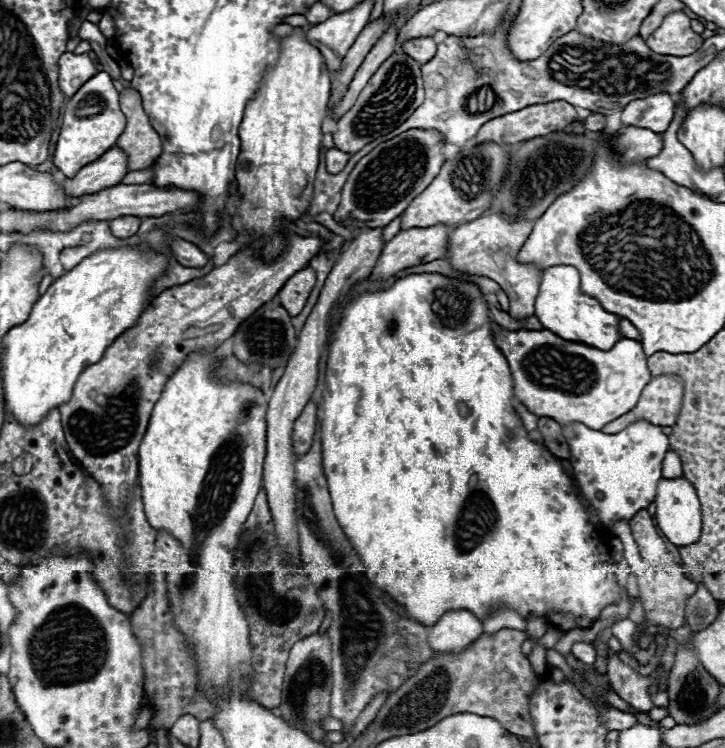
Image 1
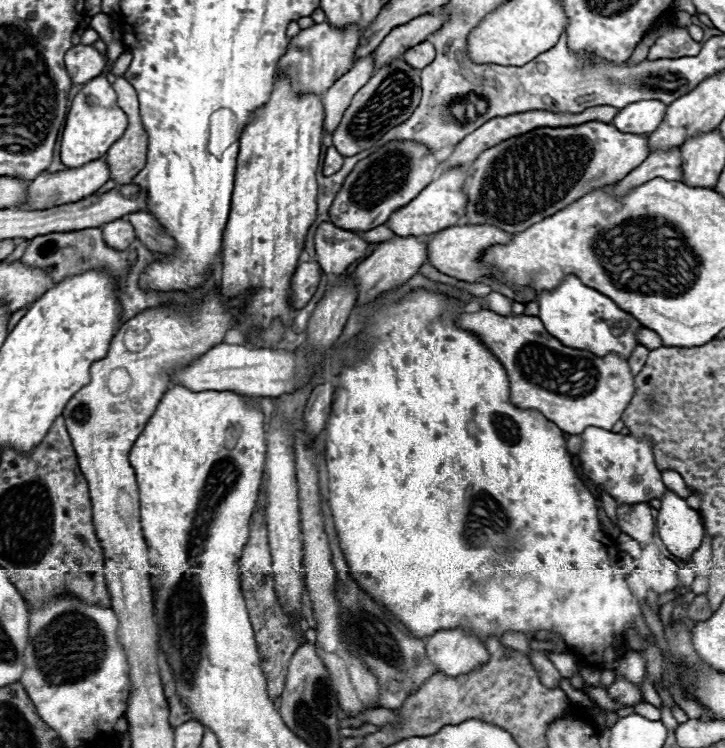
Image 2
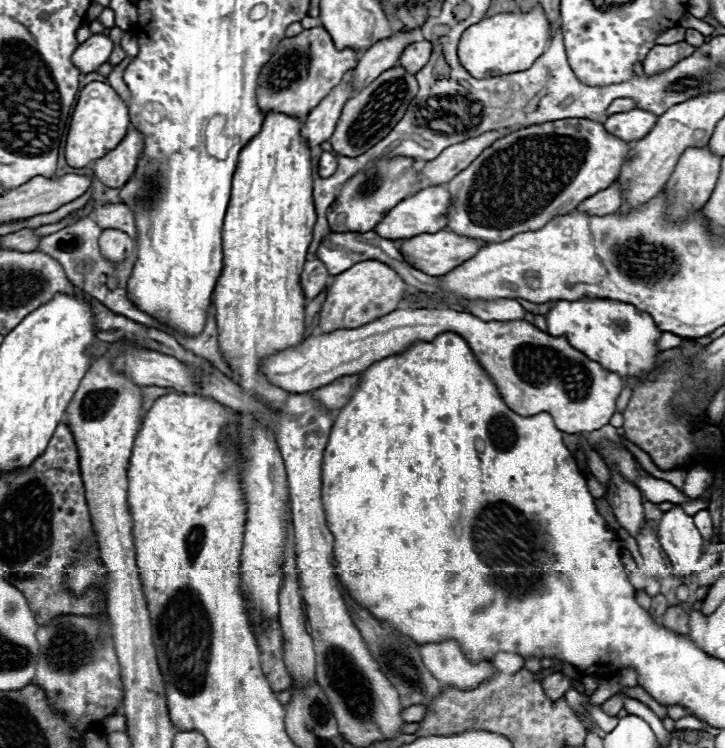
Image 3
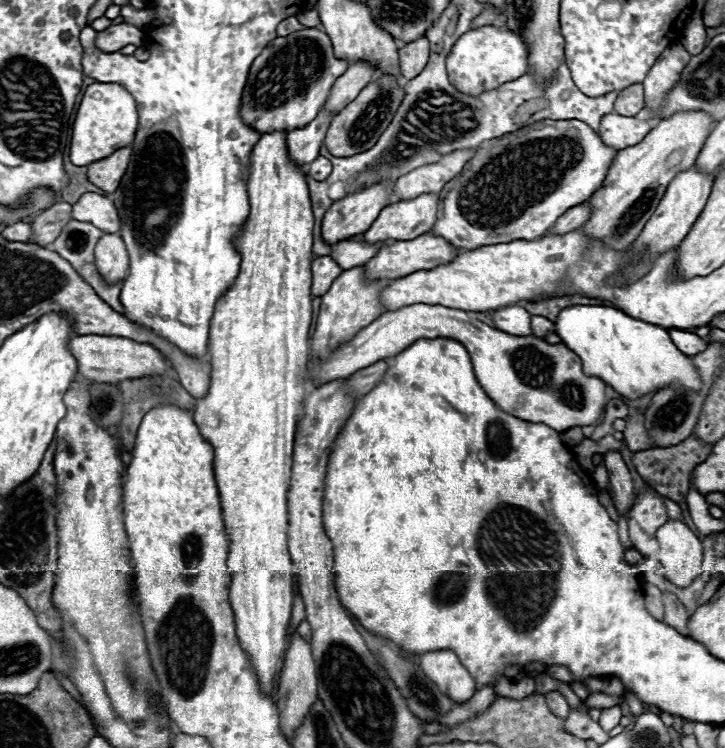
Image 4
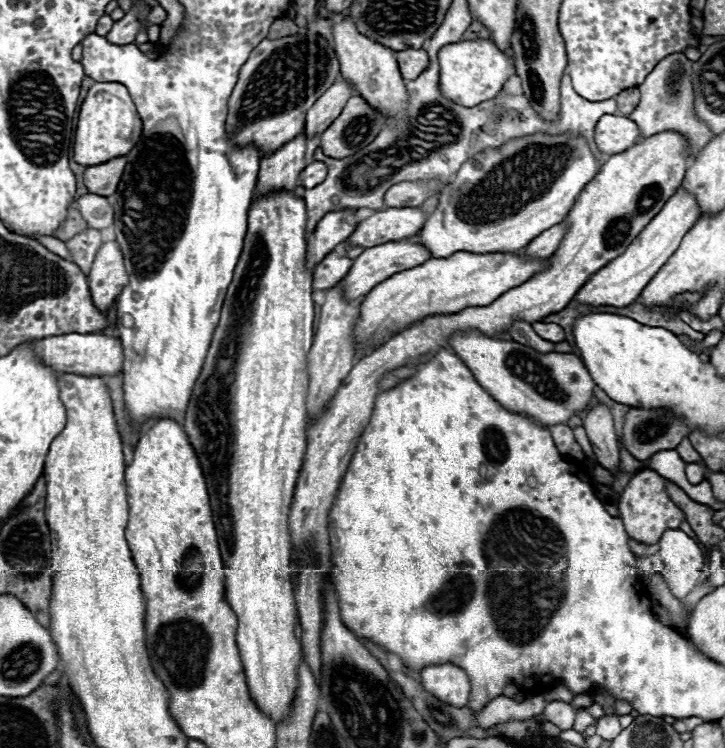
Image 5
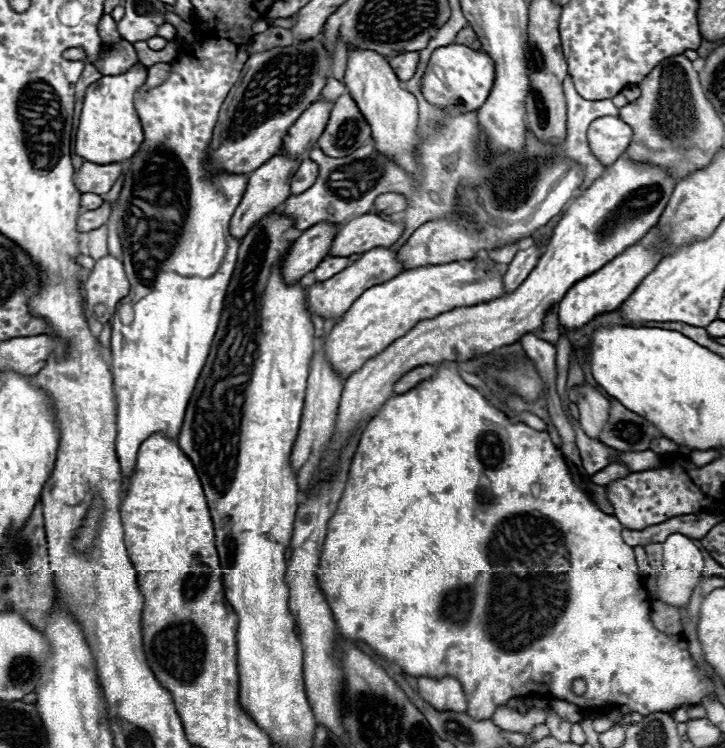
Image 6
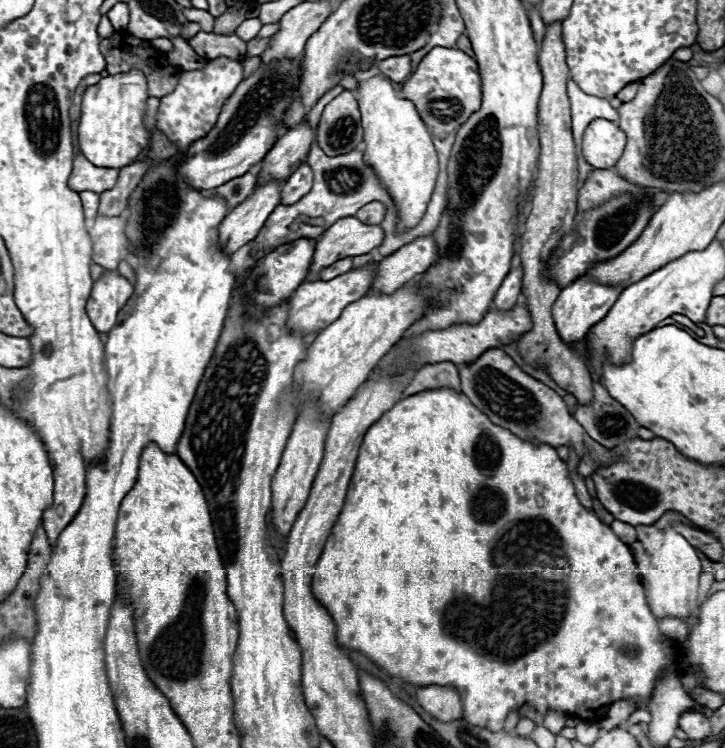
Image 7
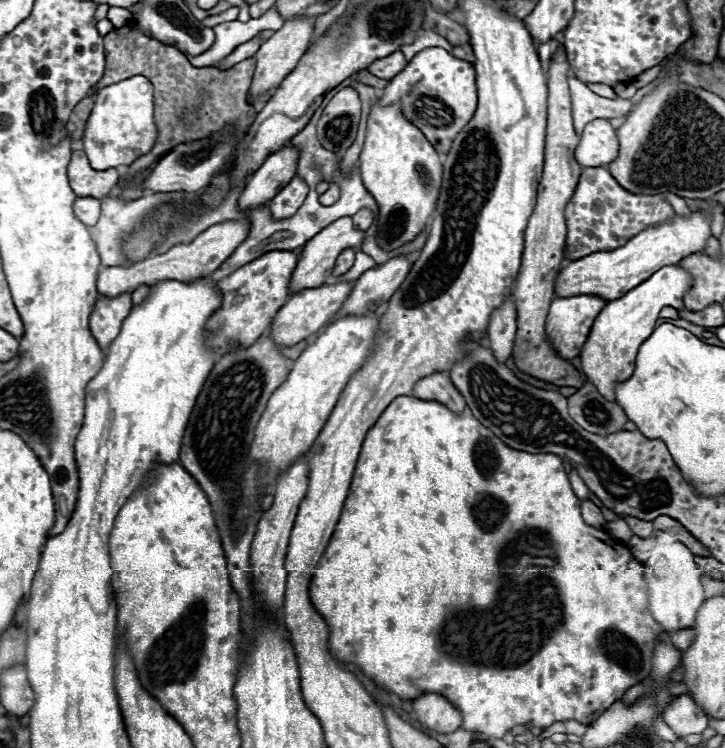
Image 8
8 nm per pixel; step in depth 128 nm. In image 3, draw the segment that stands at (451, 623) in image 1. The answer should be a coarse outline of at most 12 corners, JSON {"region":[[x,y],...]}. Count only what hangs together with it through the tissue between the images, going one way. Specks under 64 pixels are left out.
{"region":[[454,640],[420,646],[444,686],[474,690],[494,678],[490,662],[470,664]]}

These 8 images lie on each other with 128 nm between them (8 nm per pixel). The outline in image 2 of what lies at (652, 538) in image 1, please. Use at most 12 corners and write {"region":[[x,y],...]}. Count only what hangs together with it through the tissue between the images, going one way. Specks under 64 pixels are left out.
{"region":[[646,502],[618,504],[622,532],[640,546],[652,542],[654,518]]}

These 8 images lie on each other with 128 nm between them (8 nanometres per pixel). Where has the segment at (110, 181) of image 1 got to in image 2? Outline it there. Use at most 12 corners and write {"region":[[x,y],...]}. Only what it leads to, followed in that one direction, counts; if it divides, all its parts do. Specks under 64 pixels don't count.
{"region":[[106,158],[28,182],[20,210],[78,202],[110,180]]}

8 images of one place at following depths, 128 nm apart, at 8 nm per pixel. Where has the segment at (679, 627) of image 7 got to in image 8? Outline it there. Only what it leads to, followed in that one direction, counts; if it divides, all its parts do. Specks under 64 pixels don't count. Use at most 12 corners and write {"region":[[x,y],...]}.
{"region":[[689,628],[672,632],[672,644],[680,652],[688,650],[696,638]]}

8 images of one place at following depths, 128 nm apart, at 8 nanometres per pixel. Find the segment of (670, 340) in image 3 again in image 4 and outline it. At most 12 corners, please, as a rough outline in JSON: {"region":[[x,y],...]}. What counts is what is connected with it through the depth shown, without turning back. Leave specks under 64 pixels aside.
{"region":[[670,330],[684,354],[694,356],[708,348],[694,332]]}

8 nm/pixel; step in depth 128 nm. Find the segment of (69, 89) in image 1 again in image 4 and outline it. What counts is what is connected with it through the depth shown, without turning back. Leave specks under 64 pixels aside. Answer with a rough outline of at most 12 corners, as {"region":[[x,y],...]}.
{"region":[[128,22],[98,32],[100,50],[142,46],[144,32]]}

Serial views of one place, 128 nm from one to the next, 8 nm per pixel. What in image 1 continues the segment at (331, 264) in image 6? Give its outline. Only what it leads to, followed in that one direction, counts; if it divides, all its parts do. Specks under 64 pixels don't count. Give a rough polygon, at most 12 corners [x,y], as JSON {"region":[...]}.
{"region":[[298,270],[278,292],[280,304],[298,316],[316,284],[316,272]]}

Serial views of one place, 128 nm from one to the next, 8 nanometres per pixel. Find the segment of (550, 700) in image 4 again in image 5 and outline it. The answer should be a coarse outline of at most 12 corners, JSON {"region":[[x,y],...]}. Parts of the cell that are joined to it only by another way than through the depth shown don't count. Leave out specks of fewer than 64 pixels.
{"region":[[550,702],[544,718],[562,732],[572,730],[576,712],[568,702]]}

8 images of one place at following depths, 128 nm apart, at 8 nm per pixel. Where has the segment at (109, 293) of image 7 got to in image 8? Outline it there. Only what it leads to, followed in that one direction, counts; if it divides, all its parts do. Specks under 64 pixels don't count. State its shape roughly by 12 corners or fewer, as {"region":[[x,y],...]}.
{"region":[[130,294],[98,298],[90,330],[104,354],[130,314]]}

